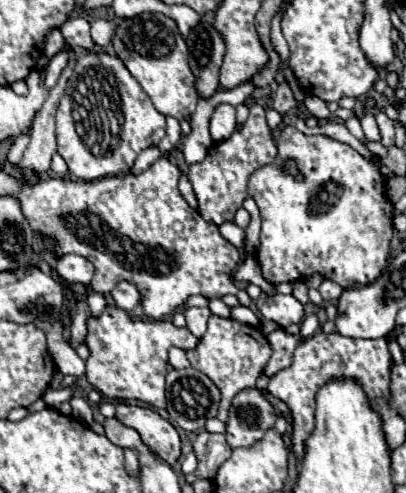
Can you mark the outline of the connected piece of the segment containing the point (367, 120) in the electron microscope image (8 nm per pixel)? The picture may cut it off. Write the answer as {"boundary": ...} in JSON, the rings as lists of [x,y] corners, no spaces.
{"boundary":[[[364,112],[364,114],[360,116],[360,124],[362,124],[362,130],[364,130],[364,134],[366,134],[368,140],[376,140],[376,142],[380,142],[380,134],[378,134],[378,126],[376,126],[374,114]]]}

